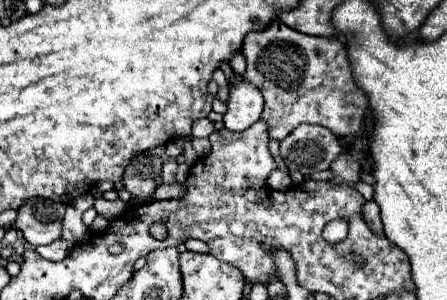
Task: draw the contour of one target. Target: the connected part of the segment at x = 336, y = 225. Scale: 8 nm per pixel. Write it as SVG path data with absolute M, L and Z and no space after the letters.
M345 219L330 221L323 230L323 237L330 243L343 240L348 233L348 223Z

